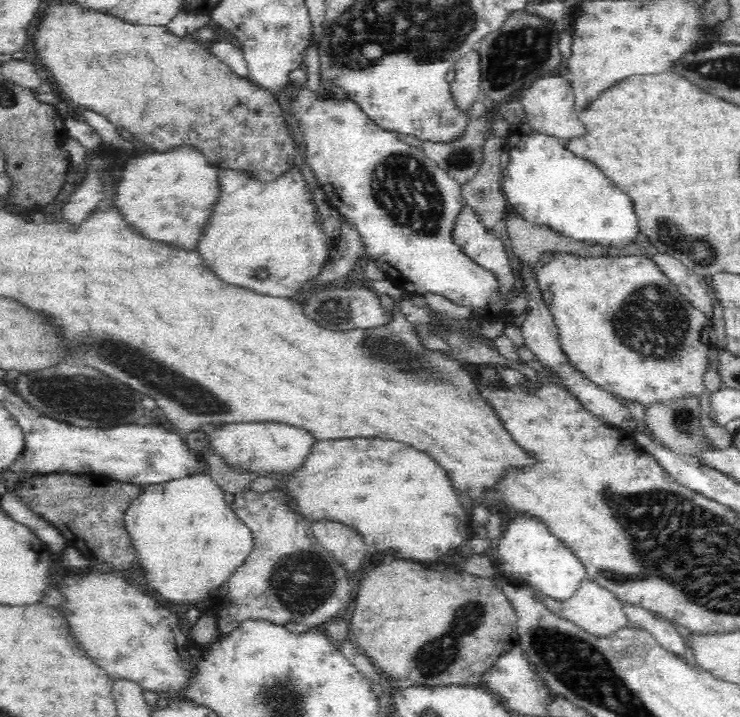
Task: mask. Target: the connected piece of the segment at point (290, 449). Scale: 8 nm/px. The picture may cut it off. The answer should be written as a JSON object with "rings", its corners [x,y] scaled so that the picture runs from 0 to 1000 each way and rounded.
{"rings":[[[385,589],[314,590],[296,594],[282,608],[285,621],[305,644],[319,653],[357,658],[397,660],[412,647],[423,619],[430,615],[412,597]]]}

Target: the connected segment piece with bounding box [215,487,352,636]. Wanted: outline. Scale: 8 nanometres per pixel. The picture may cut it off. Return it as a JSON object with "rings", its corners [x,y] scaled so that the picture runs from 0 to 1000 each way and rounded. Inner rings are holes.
{"rings":[[[381,679],[359,686],[335,683],[318,690],[312,707],[319,720],[341,741],[343,767],[331,787],[323,789],[308,809],[304,828],[314,838],[312,845],[303,852],[291,852],[297,886],[314,884],[332,865],[359,865],[376,872],[393,868],[422,877],[435,876],[435,870],[459,861],[457,854],[465,851],[476,837],[472,799],[457,781],[451,780],[449,770],[430,756],[422,742],[420,727],[399,709],[399,697]]]}

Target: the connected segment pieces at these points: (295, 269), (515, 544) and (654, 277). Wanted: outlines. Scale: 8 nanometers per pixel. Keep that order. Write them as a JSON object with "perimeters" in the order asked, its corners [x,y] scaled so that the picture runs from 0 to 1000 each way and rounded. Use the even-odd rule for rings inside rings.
{"perimeters":[[[[395,227],[393,234],[389,234],[386,240],[381,240],[381,243],[378,243],[376,248],[370,248],[370,251],[351,251],[346,245],[341,245],[334,237],[322,237],[320,234],[295,237],[295,245],[297,245],[296,252],[299,254],[297,282],[288,290],[289,298],[286,298],[286,304],[284,304],[284,312],[277,318],[273,335],[268,339],[268,351],[276,357],[278,371],[284,371],[284,374],[286,374],[303,393],[308,393],[308,396],[343,404],[362,413],[396,414],[411,396],[419,393],[435,379],[441,365],[446,363],[450,353],[454,351],[454,333],[447,333],[441,326],[441,322],[438,322],[434,298],[431,298],[427,283],[424,283],[422,276],[422,262],[419,262],[416,254],[412,251],[405,234]]],[[[695,722],[688,728],[681,749],[673,757],[672,778],[670,794],[678,805],[689,810],[711,810],[747,837],[769,837],[795,802],[776,768],[749,748],[739,731],[724,722]]],[[[735,353],[722,378],[732,417],[754,456],[759,488],[770,506],[811,541],[832,550],[843,561],[862,561],[870,570],[920,555],[945,556],[958,545],[953,522],[966,497],[954,470],[959,446],[938,430],[878,357],[788,358]],[[889,449],[892,466],[884,466],[881,455]],[[841,469],[849,471],[849,480],[841,477]]]]}

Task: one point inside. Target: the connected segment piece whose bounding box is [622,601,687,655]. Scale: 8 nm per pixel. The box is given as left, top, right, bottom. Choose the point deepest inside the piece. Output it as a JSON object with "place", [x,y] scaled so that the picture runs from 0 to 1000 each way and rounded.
{"place":[897,880]}

